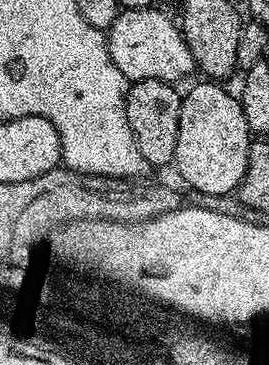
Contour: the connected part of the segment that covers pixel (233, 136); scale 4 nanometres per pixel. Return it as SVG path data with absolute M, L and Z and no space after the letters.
M201 81L188 92L184 92L179 113L179 141L177 142L177 158L175 168L190 183L193 191L228 195L236 192L241 186L245 171L249 167L249 145L251 132L247 125L247 117L243 117L241 100L236 94L224 91L217 81Z

